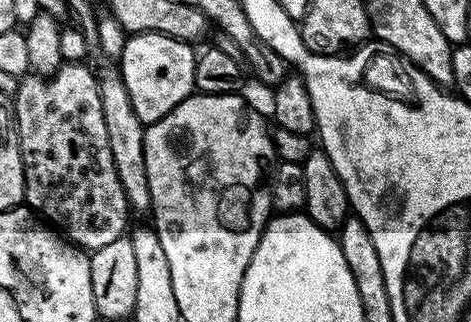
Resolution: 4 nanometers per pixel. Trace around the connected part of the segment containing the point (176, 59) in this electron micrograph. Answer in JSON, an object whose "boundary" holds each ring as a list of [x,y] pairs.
{"boundary":[[[136,33],[128,36],[121,58],[121,72],[133,111],[144,127],[168,120],[171,113],[190,93],[196,92],[196,50],[186,41],[173,39],[167,33]]]}

